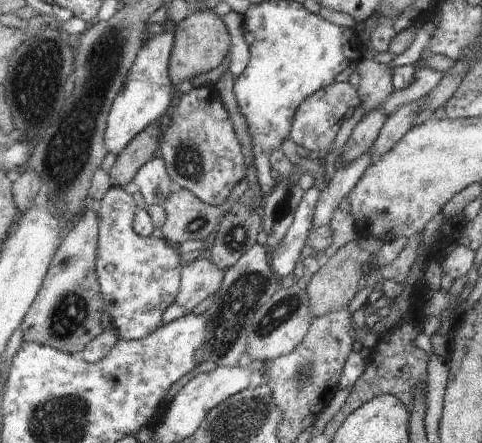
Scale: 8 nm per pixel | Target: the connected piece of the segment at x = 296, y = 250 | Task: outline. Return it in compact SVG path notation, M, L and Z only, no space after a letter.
M316 186L304 191L301 203L293 214L294 220L285 237L269 252L270 266L284 281L291 281L293 269L306 253L306 239L312 229L314 207L321 195Z

